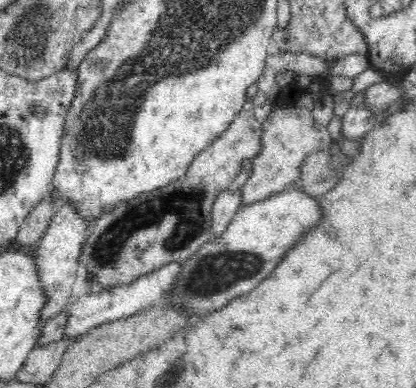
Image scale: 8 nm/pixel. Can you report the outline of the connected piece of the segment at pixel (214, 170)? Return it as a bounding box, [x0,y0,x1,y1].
[78,111,262,292]

